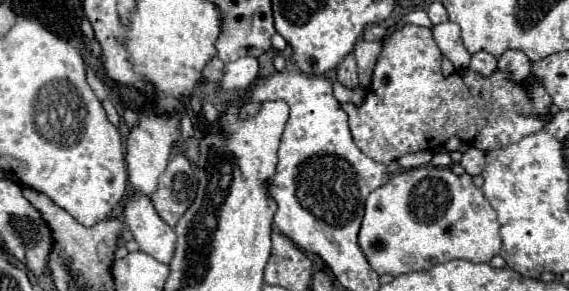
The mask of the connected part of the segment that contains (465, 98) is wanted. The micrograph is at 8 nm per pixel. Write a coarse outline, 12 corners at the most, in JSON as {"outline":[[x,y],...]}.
{"outline":[[426,27],[384,39],[354,143],[388,165],[460,137],[504,149],[552,99],[496,69],[444,77]]}

